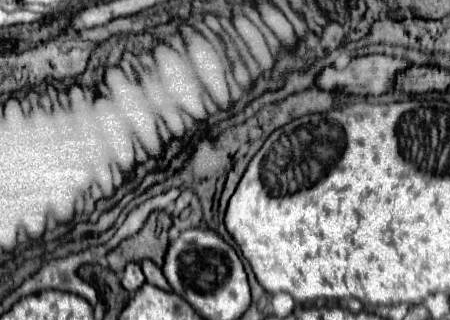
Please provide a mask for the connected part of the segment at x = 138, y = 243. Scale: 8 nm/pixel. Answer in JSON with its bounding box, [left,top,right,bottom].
[106,210,172,274]

